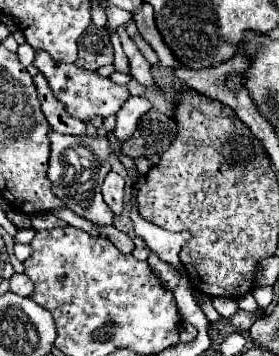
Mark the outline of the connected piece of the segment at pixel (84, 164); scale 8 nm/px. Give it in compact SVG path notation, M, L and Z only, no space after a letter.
M49 130L51 140L51 156L49 156L49 180L53 184L53 194L71 208L77 216L87 218L95 224L111 224L113 212L105 204L101 196L101 184L105 174L111 170L109 166L109 146L107 138L101 136L65 136L55 130Z

